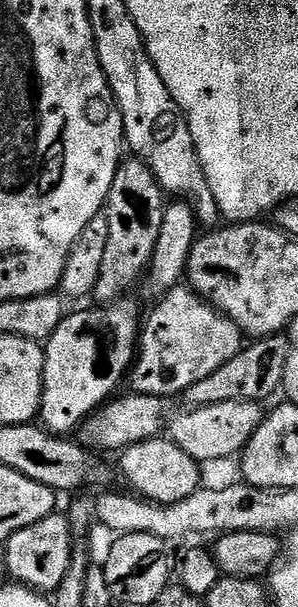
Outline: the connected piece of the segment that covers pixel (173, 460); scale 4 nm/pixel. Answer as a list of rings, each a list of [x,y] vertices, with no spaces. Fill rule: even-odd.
[[[162,435],[121,450],[120,457],[122,477],[131,485],[129,488],[155,505],[180,503],[180,499],[188,499],[203,484],[202,473],[198,470],[201,469],[199,462],[194,461],[188,451],[180,451],[177,443]]]

